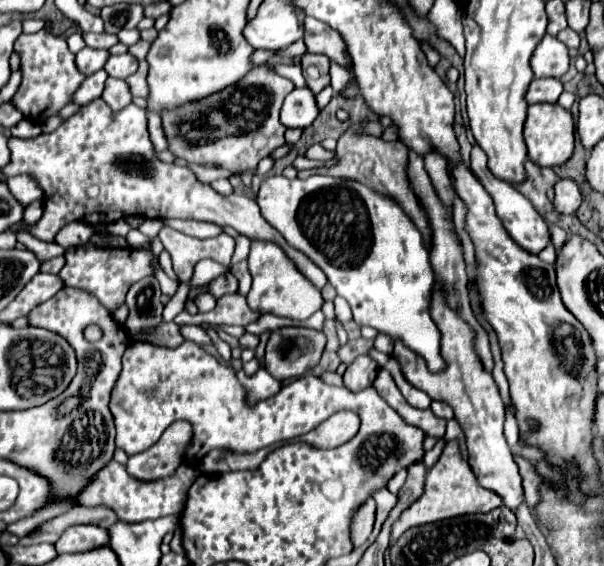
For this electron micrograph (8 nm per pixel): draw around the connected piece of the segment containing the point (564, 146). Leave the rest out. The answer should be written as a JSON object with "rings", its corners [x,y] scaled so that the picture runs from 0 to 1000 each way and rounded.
{"rings":[[[879,184],[869,212],[869,251],[876,261],[876,279],[892,293],[925,293],[949,276],[952,261],[952,216],[942,194],[925,191],[925,184]]]}

